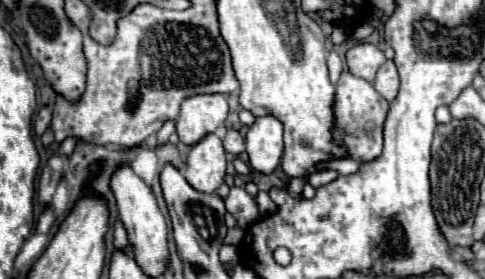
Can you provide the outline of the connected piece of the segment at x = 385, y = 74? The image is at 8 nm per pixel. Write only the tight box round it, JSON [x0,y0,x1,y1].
[374,61,398,101]

